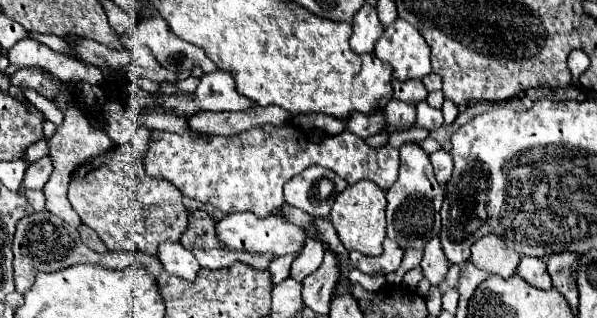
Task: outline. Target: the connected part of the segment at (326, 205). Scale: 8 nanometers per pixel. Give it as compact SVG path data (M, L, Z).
M308 167L284 185L284 199L314 217L328 217L338 193L348 187L344 179L324 167Z

